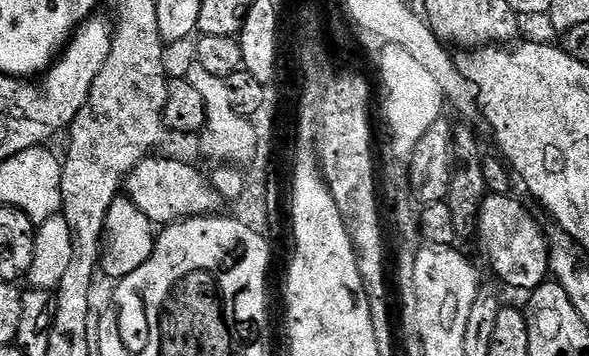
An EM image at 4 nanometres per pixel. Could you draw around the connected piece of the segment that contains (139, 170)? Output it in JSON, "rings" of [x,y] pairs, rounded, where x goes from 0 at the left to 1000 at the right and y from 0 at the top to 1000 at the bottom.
{"rings":[[[255,435],[244,452],[238,452],[233,466],[219,483],[219,494],[209,511],[209,542],[217,562],[226,567],[226,579],[250,615],[256,615],[261,635],[278,638],[292,632],[297,621],[314,621],[319,610],[351,610],[370,596],[368,587],[379,576],[379,556],[368,542],[360,511],[328,463],[319,463],[314,452],[299,452],[294,441],[267,441]]]}

